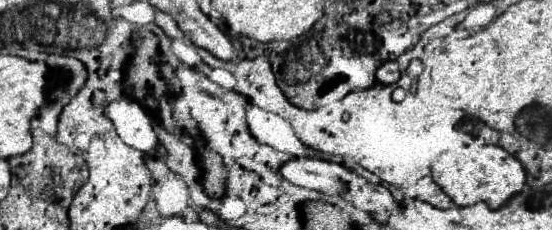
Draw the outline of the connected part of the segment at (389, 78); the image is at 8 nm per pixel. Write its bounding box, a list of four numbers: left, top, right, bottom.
[375,60,401,84]

